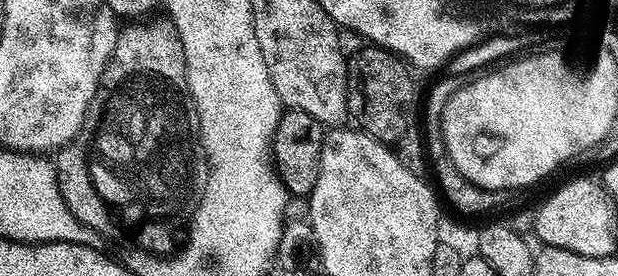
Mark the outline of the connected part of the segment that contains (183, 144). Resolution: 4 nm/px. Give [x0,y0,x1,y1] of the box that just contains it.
[53,20,207,255]

